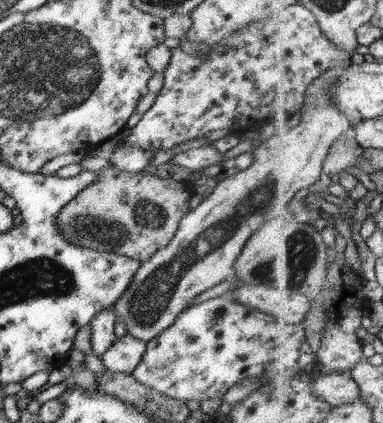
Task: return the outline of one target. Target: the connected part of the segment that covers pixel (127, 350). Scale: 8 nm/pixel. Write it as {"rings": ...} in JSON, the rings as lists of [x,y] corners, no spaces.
{"rings":[[[126,334],[115,339],[112,346],[98,357],[106,371],[130,375],[144,354],[145,342]]]}

